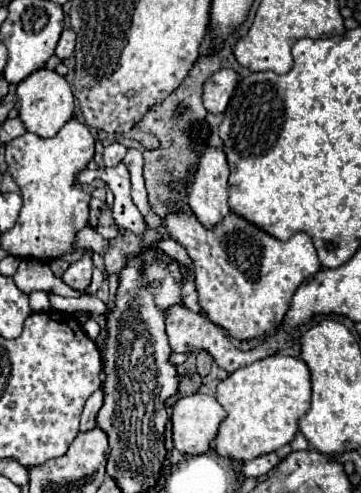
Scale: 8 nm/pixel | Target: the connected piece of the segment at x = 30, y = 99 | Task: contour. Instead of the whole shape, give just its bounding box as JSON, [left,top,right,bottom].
[16,67,74,137]

